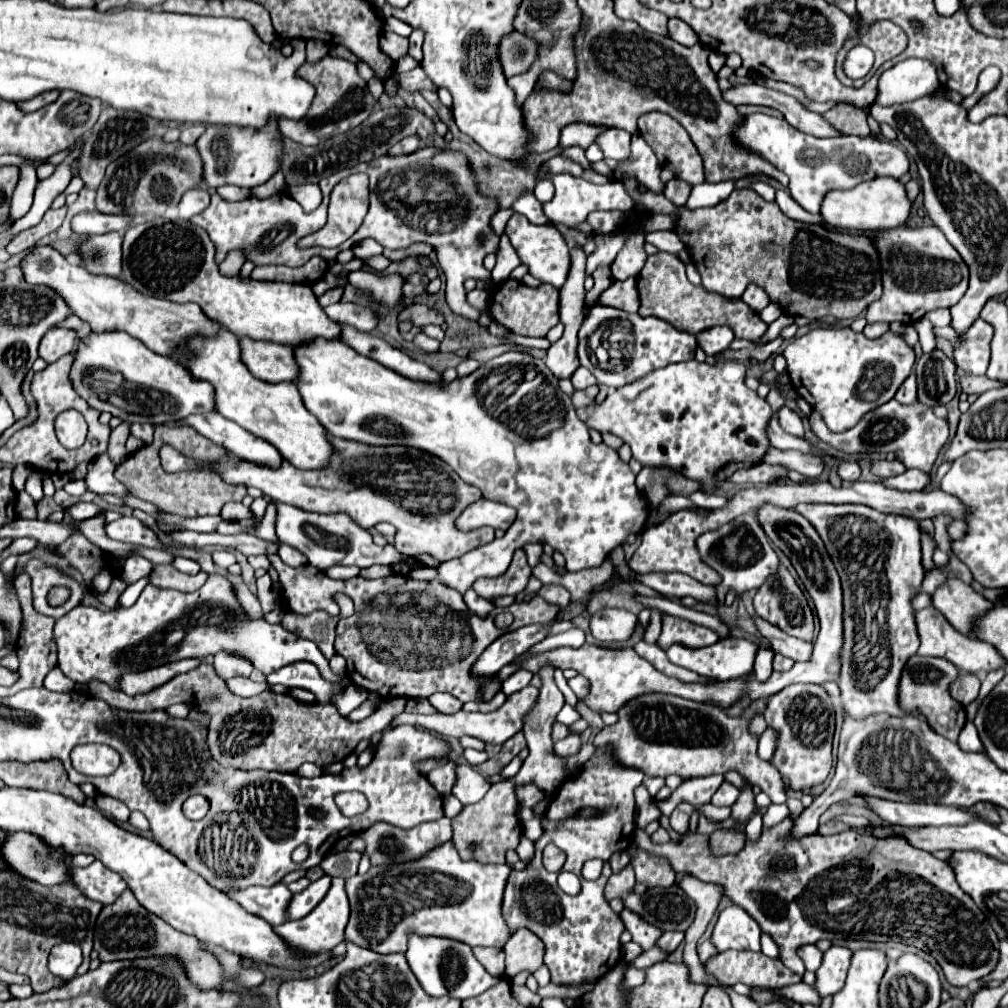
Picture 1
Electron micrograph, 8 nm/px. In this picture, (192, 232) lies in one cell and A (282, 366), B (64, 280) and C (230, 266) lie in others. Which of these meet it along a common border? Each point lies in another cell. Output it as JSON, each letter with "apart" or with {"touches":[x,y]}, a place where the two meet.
{"A":{"touches":[267,340]},"B":{"touches":[172,301]},"C":{"touches":[225,274]}}

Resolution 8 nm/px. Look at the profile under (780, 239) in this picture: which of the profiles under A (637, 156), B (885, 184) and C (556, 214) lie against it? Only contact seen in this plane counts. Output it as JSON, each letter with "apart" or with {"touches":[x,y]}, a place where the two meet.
{"A":{"touches":[630,176]},"B":{"touches":[845,229]},"C":{"touches":[628,192]}}

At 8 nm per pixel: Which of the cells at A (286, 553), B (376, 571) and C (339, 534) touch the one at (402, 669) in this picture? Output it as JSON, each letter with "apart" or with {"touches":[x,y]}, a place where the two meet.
{"A":{"touches":[288,564]},"B":{"touches":[376,578]},"C":{"touches":[316,567]}}

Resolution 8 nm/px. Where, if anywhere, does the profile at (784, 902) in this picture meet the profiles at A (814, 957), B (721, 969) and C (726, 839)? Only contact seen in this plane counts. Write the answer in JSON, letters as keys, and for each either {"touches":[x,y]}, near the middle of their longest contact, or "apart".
{"A":{"touches":[799,956]},"B":{"touches":[788,967]},"C":{"touches":[726,853]}}

